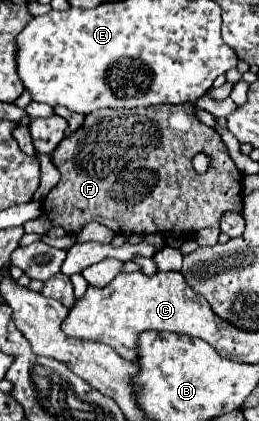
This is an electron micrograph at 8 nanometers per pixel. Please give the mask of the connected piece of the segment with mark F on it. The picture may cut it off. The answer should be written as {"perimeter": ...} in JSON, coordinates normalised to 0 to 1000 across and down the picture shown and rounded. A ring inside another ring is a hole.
{"perimeter":[[[598,249],[537,259],[375,259],[336,268],[320,297],[266,316],[251,335],[197,363],[205,392],[236,411],[236,430],[189,454],[166,477],[166,501],[205,534],[243,539],[266,558],[305,553],[336,530],[375,525],[444,553],[653,553],[683,549],[707,563],[737,563],[792,539],[838,539],[869,501],[931,501],[931,425],[938,416],[907,397],[876,363],[846,316],[784,297],[753,278],[753,249]],[[691,268],[691,302],[660,297],[660,278]],[[792,363],[815,373],[807,401],[768,416],[745,401],[745,373]]]}

